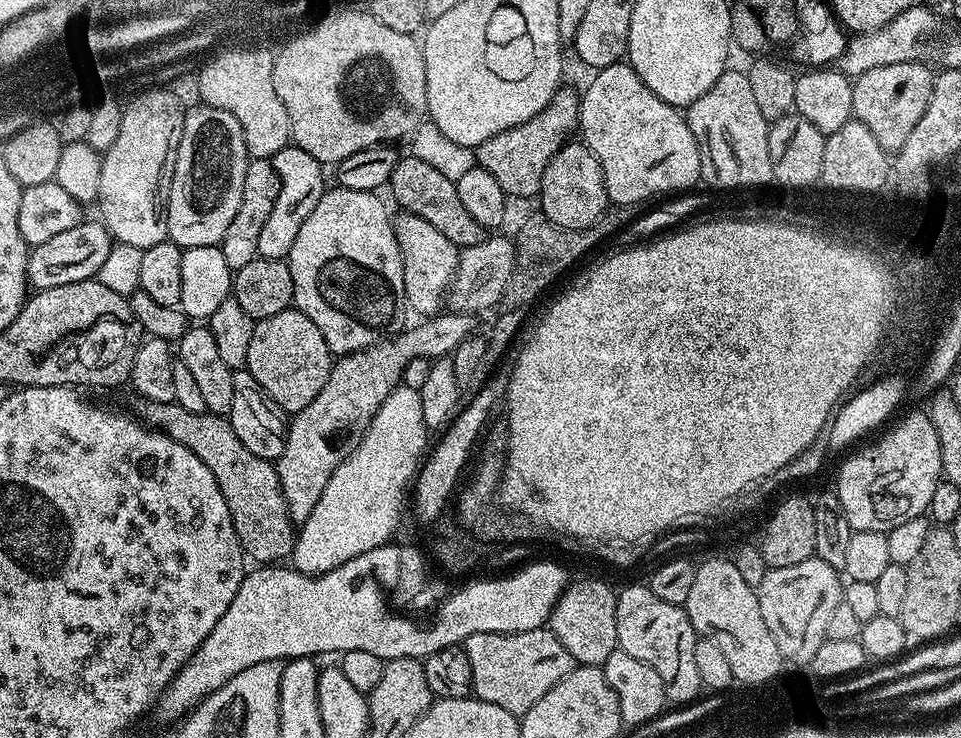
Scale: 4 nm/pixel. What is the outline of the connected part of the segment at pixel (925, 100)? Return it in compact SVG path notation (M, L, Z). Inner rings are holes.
M908 61L877 66L855 77L852 85L852 115L870 126L870 134L878 138L884 151L889 154L896 153L906 143L918 118L922 118L922 114L926 114L926 106L930 106L934 72L925 64Z

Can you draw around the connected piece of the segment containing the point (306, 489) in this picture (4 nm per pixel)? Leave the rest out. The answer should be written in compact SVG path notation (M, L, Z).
M444 310L435 316L421 319L416 322L420 324L414 325L413 328L406 329L405 327L381 340L379 344L371 344L369 348L351 352L349 356L341 356L333 363L330 378L326 378L326 386L322 386L322 394L318 394L318 398L314 398L314 402L310 402L306 410L295 413L291 417L284 433L284 449L274 461L293 525L299 526L306 518L310 518L310 510L314 510L314 506L318 504L318 498L322 496L322 490L326 488L330 474L338 470L338 466L352 451L354 441L363 438L365 430L370 426L382 402L386 402L389 394L403 381L406 362L418 357L447 357L456 349L458 342L473 335L472 320L473 317L469 313Z

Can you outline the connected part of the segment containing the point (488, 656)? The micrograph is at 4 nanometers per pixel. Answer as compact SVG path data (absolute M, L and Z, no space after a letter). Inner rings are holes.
M546 626L525 632L479 632L470 634L463 645L470 658L472 692L475 699L502 706L517 718L526 714L546 690L558 686L574 666L570 650Z

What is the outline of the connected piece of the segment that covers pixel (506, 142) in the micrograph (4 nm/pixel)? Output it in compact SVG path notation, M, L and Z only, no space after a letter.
M561 86L556 97L546 106L546 110L534 114L530 122L522 122L510 130L502 130L502 134L486 138L486 142L474 149L477 165L494 174L505 196L539 197L542 174L546 174L550 158L554 158L554 154L558 154L558 150L564 147L571 137L568 135L575 133L580 127L580 97L579 91Z

